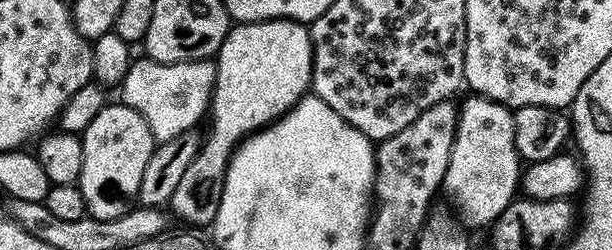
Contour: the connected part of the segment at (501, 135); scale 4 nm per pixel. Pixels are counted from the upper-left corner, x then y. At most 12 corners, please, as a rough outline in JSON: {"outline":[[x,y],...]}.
{"outline":[[460,102],[443,193],[469,231],[518,196],[508,105]]}

